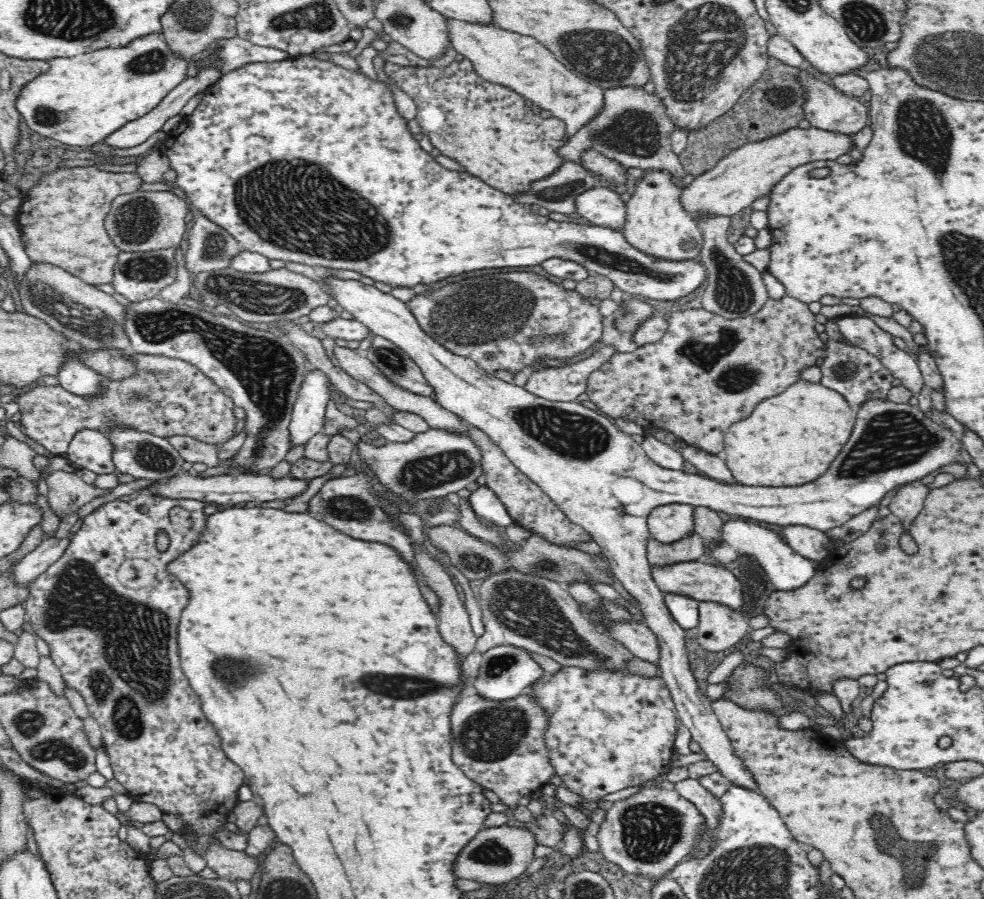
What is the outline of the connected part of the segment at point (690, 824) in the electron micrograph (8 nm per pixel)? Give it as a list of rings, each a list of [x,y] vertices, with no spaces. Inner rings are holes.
[[[664,786],[659,789],[644,789],[629,799],[616,801],[607,811],[607,817],[596,834],[599,852],[608,862],[614,863],[628,874],[646,876],[651,881],[662,880],[696,849],[696,844],[702,838],[704,822],[706,817],[702,816],[698,807],[682,797],[675,788]]]

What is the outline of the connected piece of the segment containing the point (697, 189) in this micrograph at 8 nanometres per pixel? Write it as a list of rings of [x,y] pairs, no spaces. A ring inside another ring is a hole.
[[[812,125],[808,128],[792,127],[782,134],[748,142],[725,157],[721,156],[704,170],[704,174],[691,178],[689,185],[682,187],[680,201],[694,218],[698,213],[730,217],[742,208],[748,208],[758,196],[767,196],[774,184],[793,168],[810,161],[835,161],[838,156],[848,154],[854,148],[852,135],[820,130]]]

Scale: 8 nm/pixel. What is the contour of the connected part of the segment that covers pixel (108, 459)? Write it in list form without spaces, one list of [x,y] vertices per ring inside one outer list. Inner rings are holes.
[[[80,430],[64,457],[77,469],[87,468],[99,474],[117,473],[114,464],[114,443],[107,434],[97,430]]]

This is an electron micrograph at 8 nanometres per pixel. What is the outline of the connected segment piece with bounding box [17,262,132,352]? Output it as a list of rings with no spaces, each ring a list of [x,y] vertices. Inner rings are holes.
[[[32,264],[23,282],[17,286],[23,310],[42,319],[74,345],[91,350],[132,351],[130,337],[126,335],[126,310],[113,295],[87,284],[84,280],[49,264]]]

